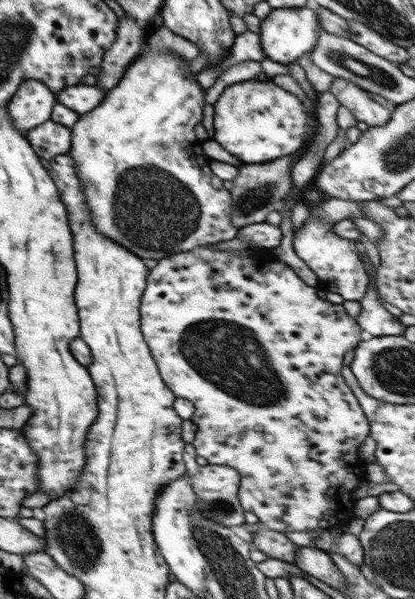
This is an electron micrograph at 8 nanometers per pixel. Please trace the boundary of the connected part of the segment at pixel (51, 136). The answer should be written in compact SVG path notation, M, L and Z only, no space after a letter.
M53 120L30 129L26 134L31 147L39 157L47 160L63 157L70 150L72 130Z

